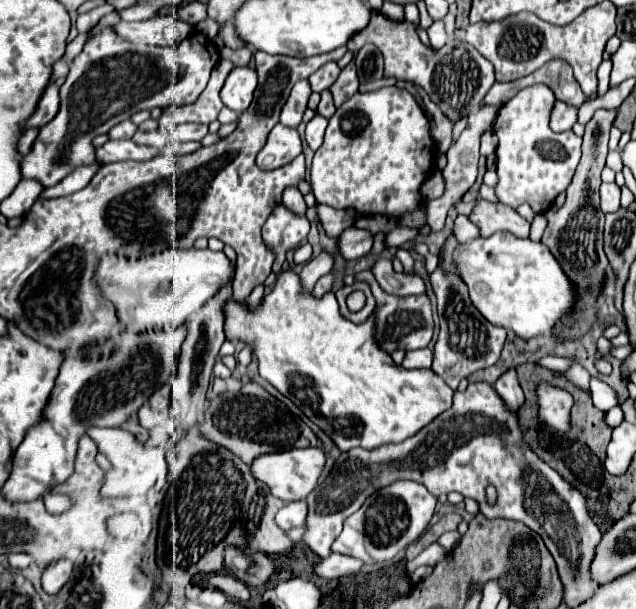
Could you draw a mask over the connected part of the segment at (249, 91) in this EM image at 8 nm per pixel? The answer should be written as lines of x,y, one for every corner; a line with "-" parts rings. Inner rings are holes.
233,67
223,89
221,89
221,99
223,103
237,111
243,113
251,99
253,99
253,91
257,89
257,73
251,67

